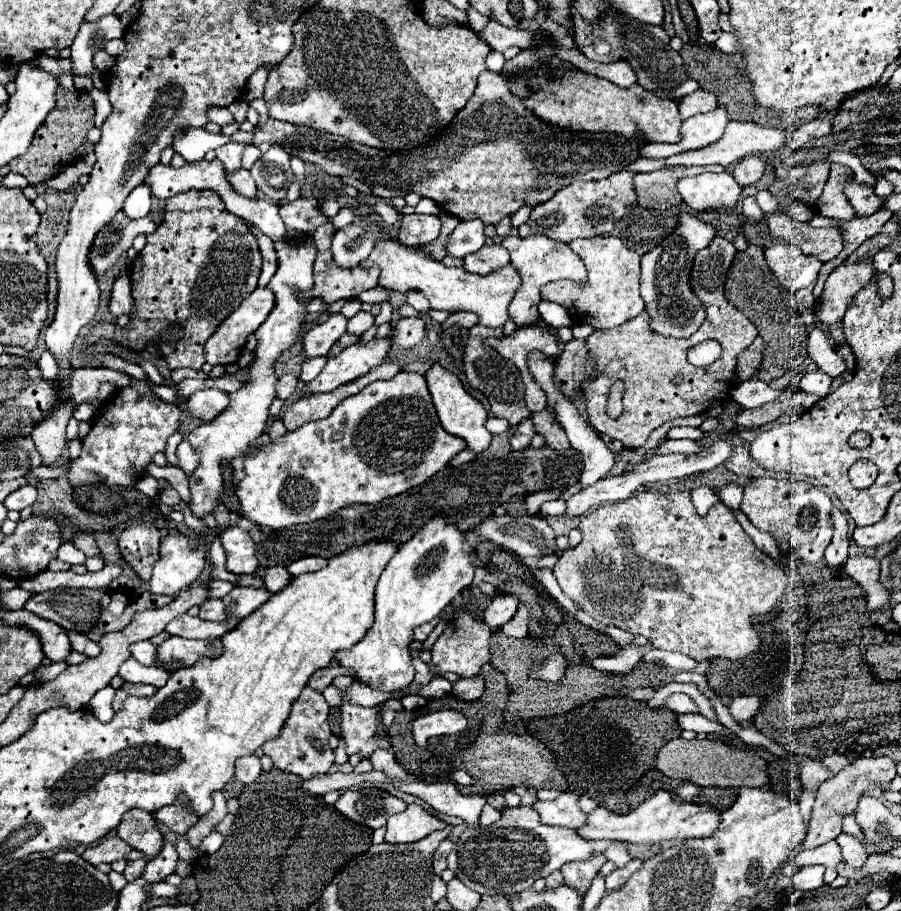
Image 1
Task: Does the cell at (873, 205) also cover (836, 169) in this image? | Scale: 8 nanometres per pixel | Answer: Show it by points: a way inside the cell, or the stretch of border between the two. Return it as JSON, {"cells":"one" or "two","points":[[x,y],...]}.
{"cells":"two","points":[[854,175],[846,180],[844,194],[854,207],[857,217]]}

